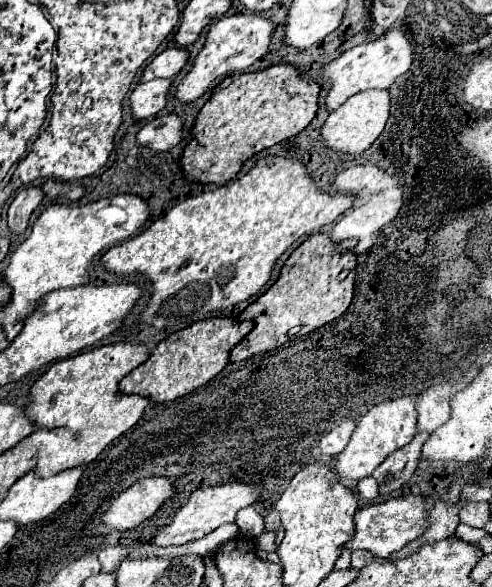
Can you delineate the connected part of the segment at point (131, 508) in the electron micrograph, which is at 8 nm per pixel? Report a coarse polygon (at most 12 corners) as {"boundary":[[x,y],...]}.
{"boundary":[[142,478],[110,504],[102,522],[136,528],[174,492],[172,478]]}

